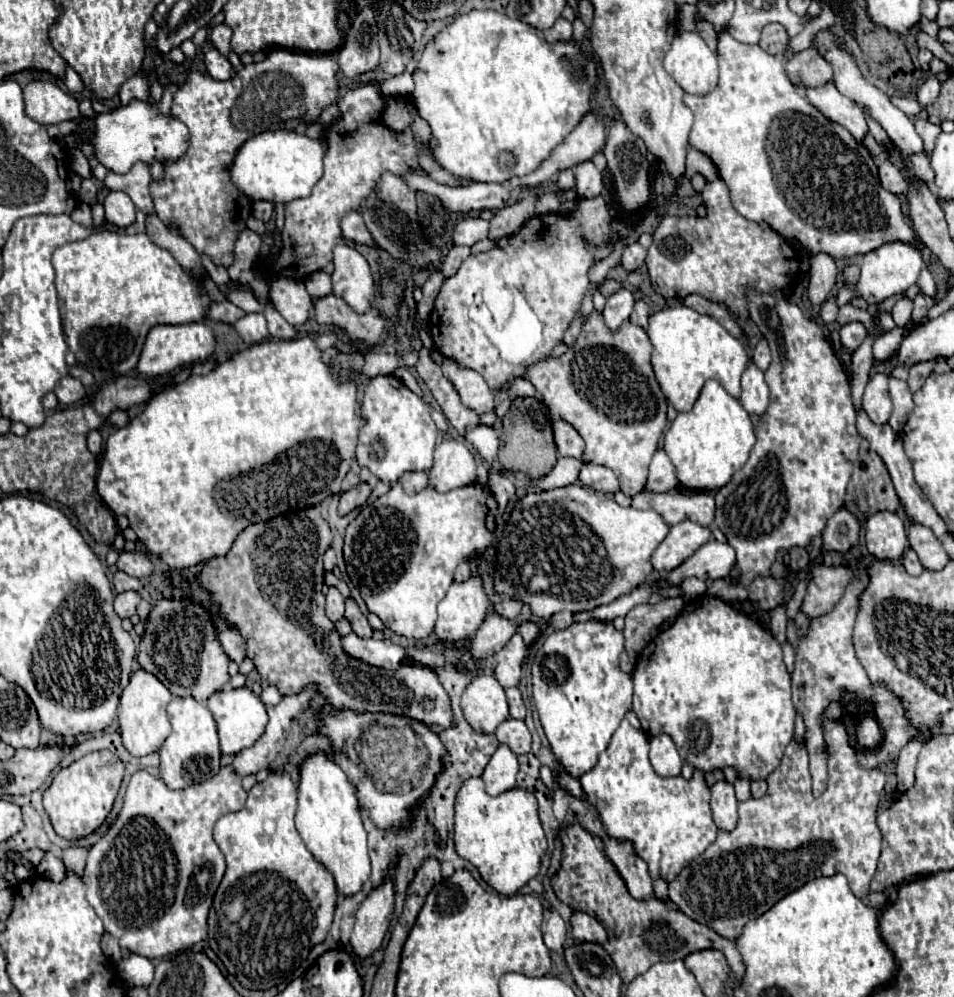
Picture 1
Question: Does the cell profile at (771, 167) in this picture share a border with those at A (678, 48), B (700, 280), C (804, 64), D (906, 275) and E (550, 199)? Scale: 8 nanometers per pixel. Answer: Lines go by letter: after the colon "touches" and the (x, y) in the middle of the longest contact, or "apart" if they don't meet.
A: touches (717, 79)
B: touches (733, 205)
C: touches (789, 78)
D: touches (890, 242)
E: apart

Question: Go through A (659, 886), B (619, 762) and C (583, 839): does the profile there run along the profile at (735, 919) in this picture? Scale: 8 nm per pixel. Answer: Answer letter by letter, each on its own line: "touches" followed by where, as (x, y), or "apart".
A: touches (669, 897)
B: touches (694, 858)
C: touches (704, 924)

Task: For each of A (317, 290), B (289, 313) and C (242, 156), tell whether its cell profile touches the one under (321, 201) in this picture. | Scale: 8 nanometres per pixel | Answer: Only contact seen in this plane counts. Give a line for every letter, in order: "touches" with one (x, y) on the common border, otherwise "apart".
A: touches (311, 274)
B: touches (285, 278)
C: touches (321, 175)

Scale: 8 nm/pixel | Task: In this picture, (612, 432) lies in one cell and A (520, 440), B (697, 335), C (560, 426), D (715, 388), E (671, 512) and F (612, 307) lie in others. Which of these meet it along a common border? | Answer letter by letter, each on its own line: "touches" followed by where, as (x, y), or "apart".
A: touches (545, 406)
B: touches (653, 369)
C: touches (575, 430)
D: touches (662, 434)
E: touches (637, 493)
F: touches (610, 328)

